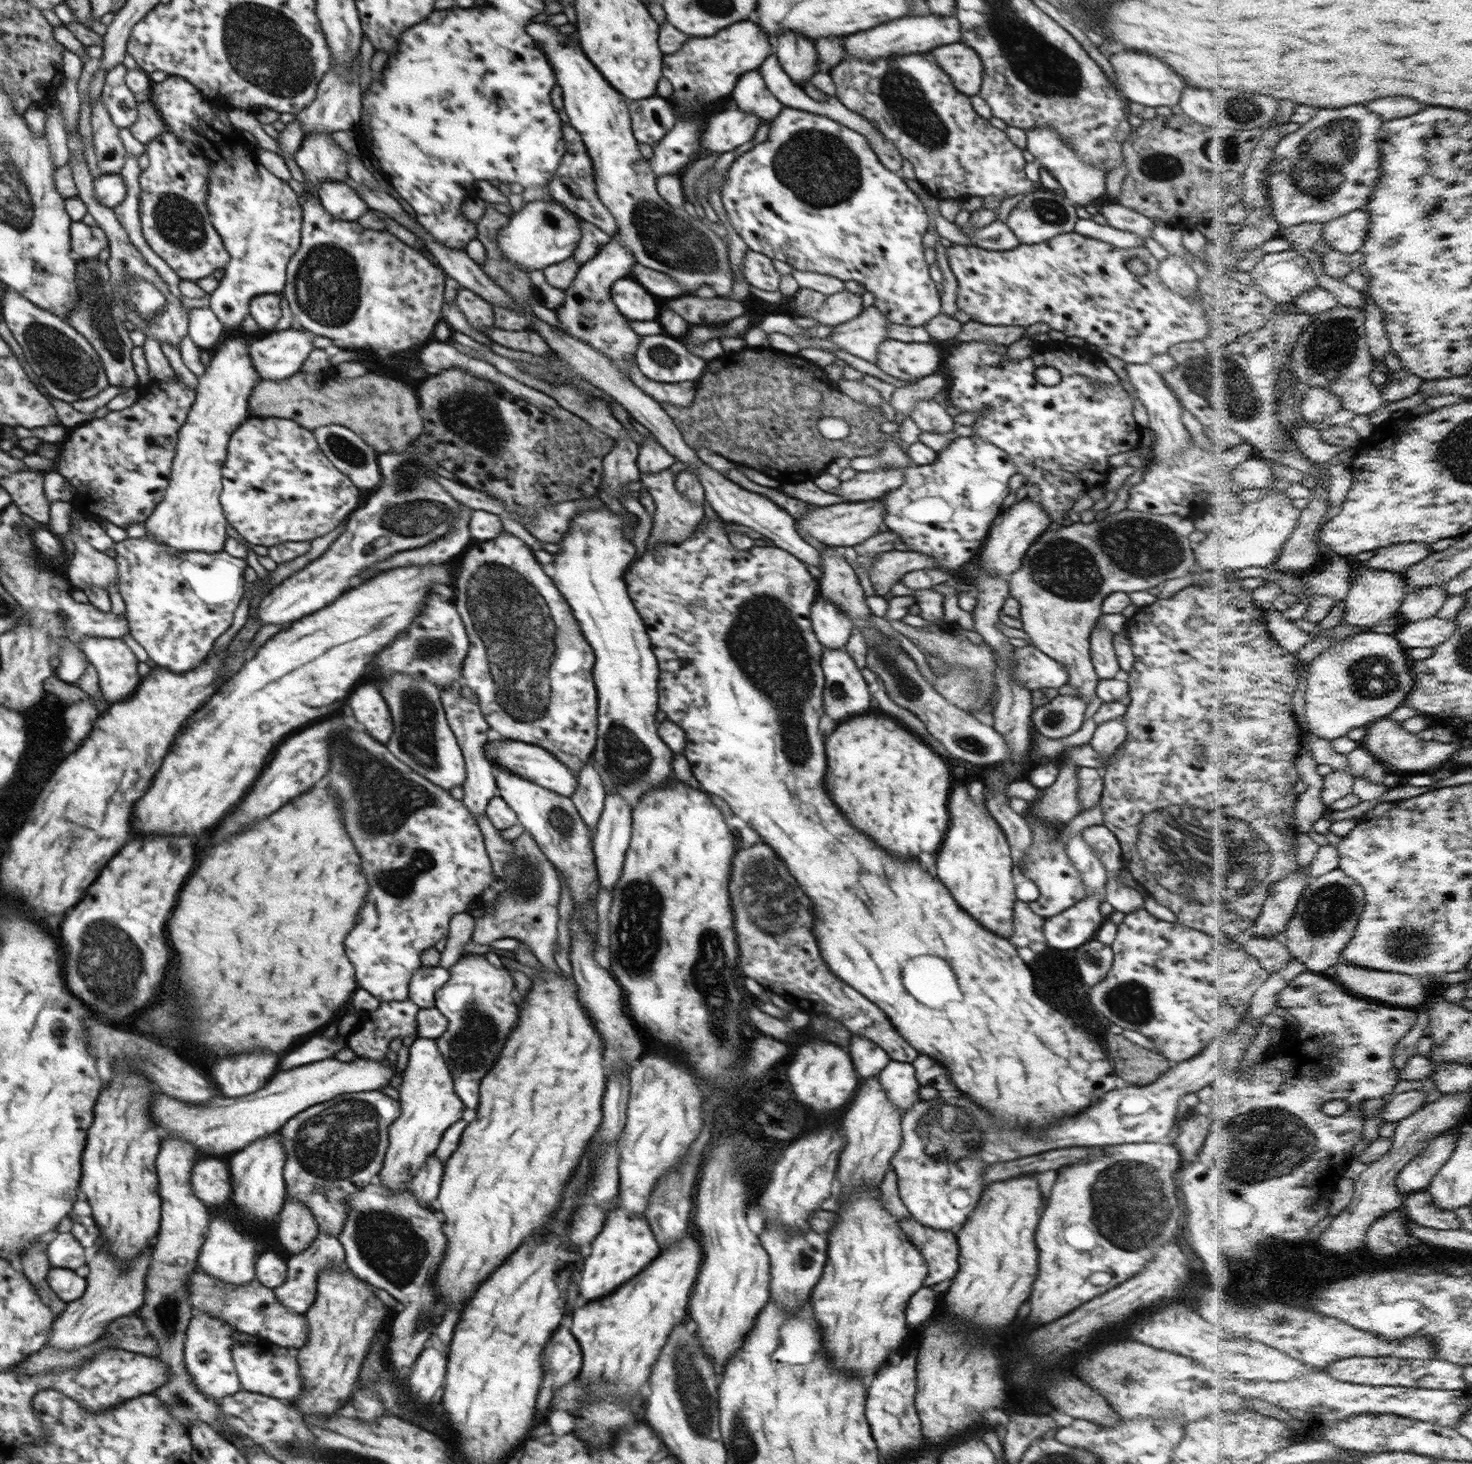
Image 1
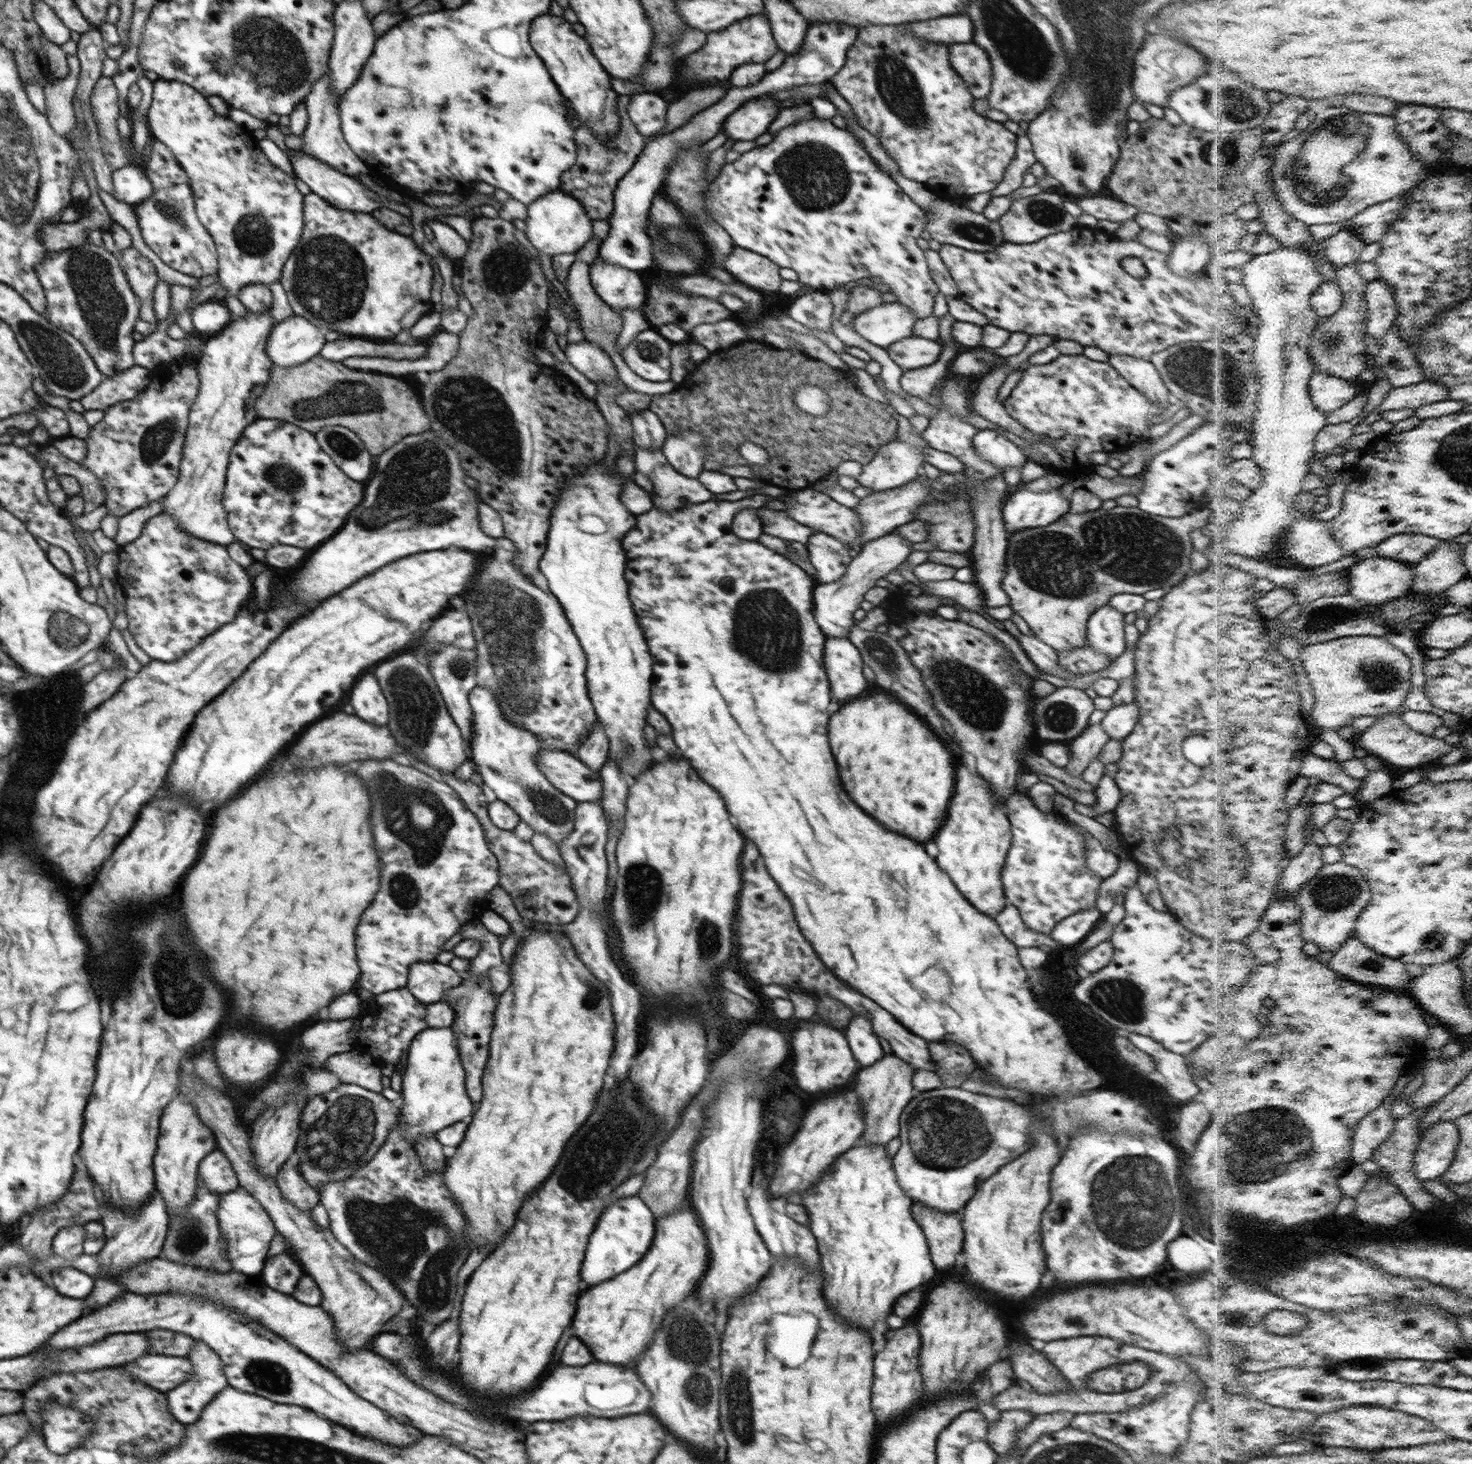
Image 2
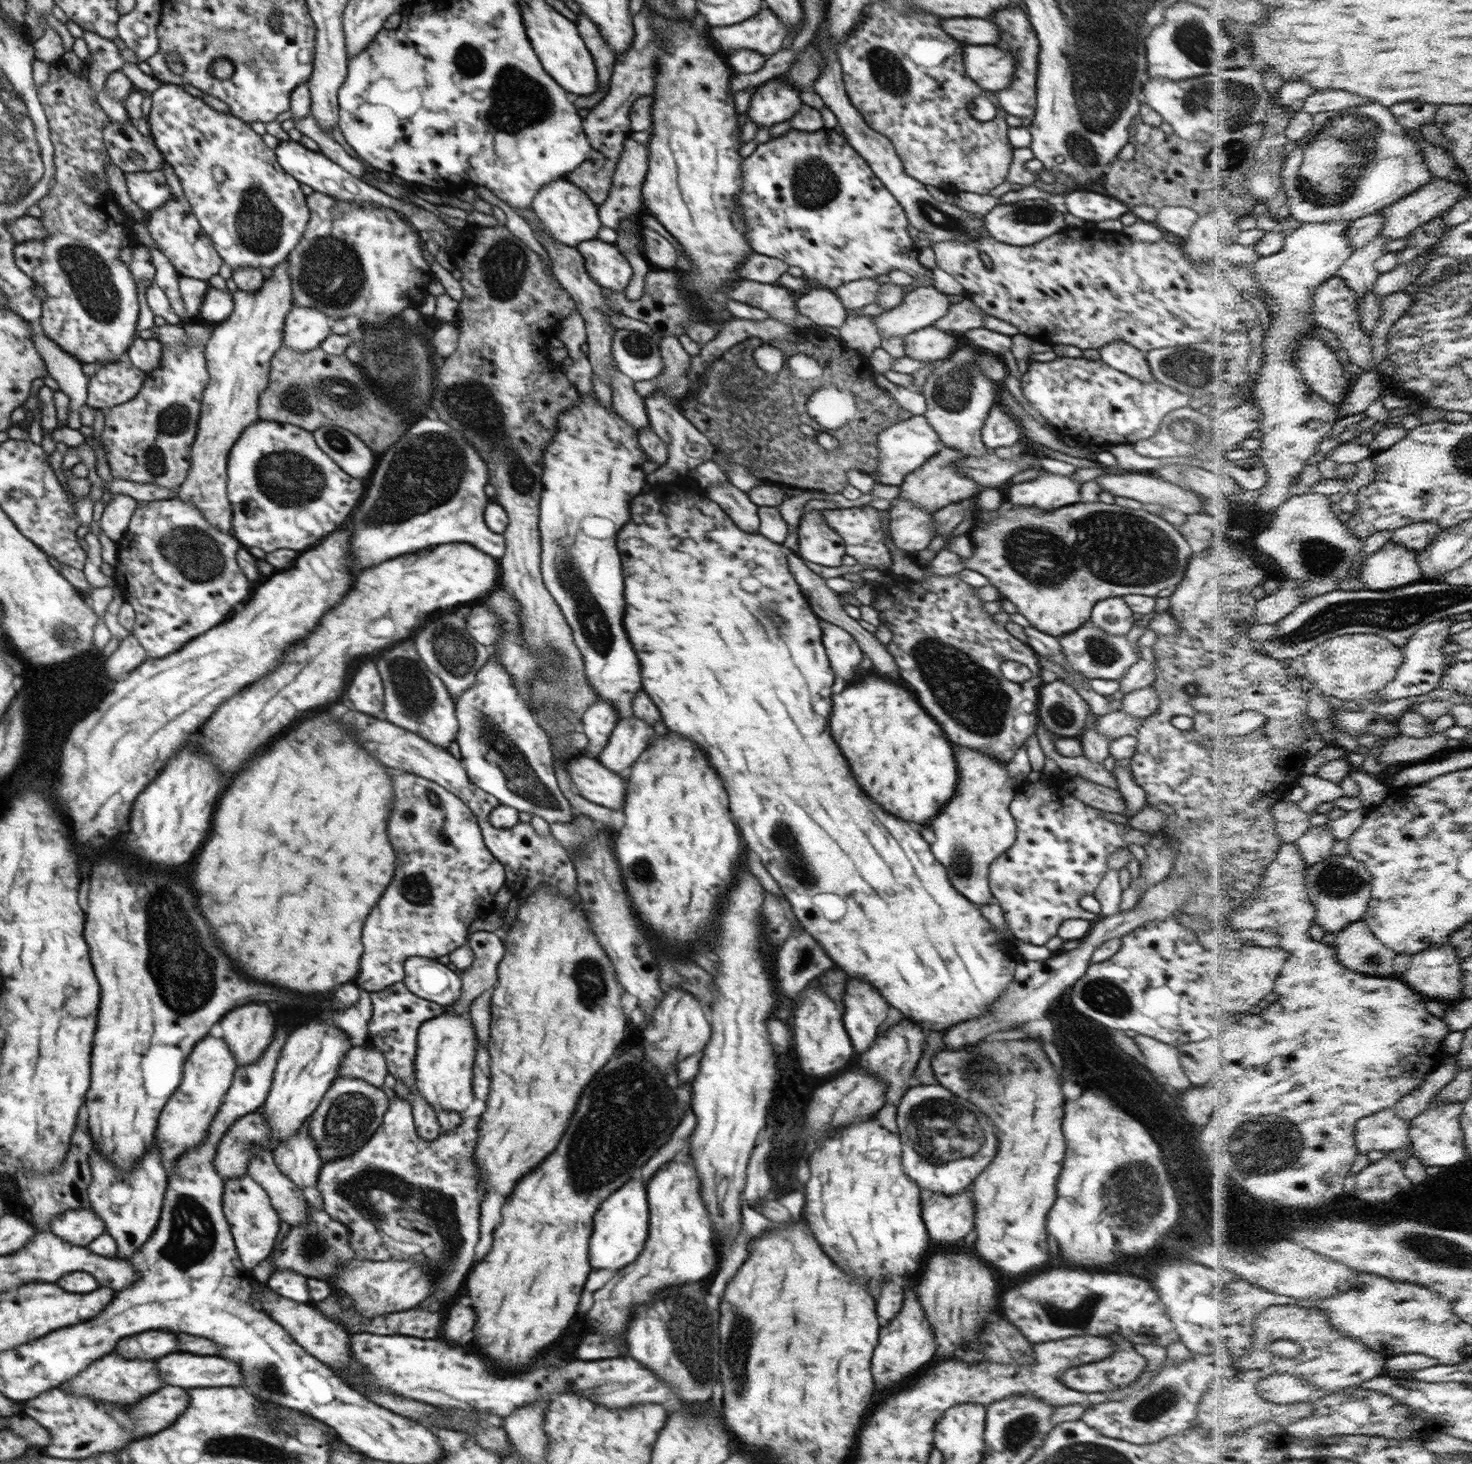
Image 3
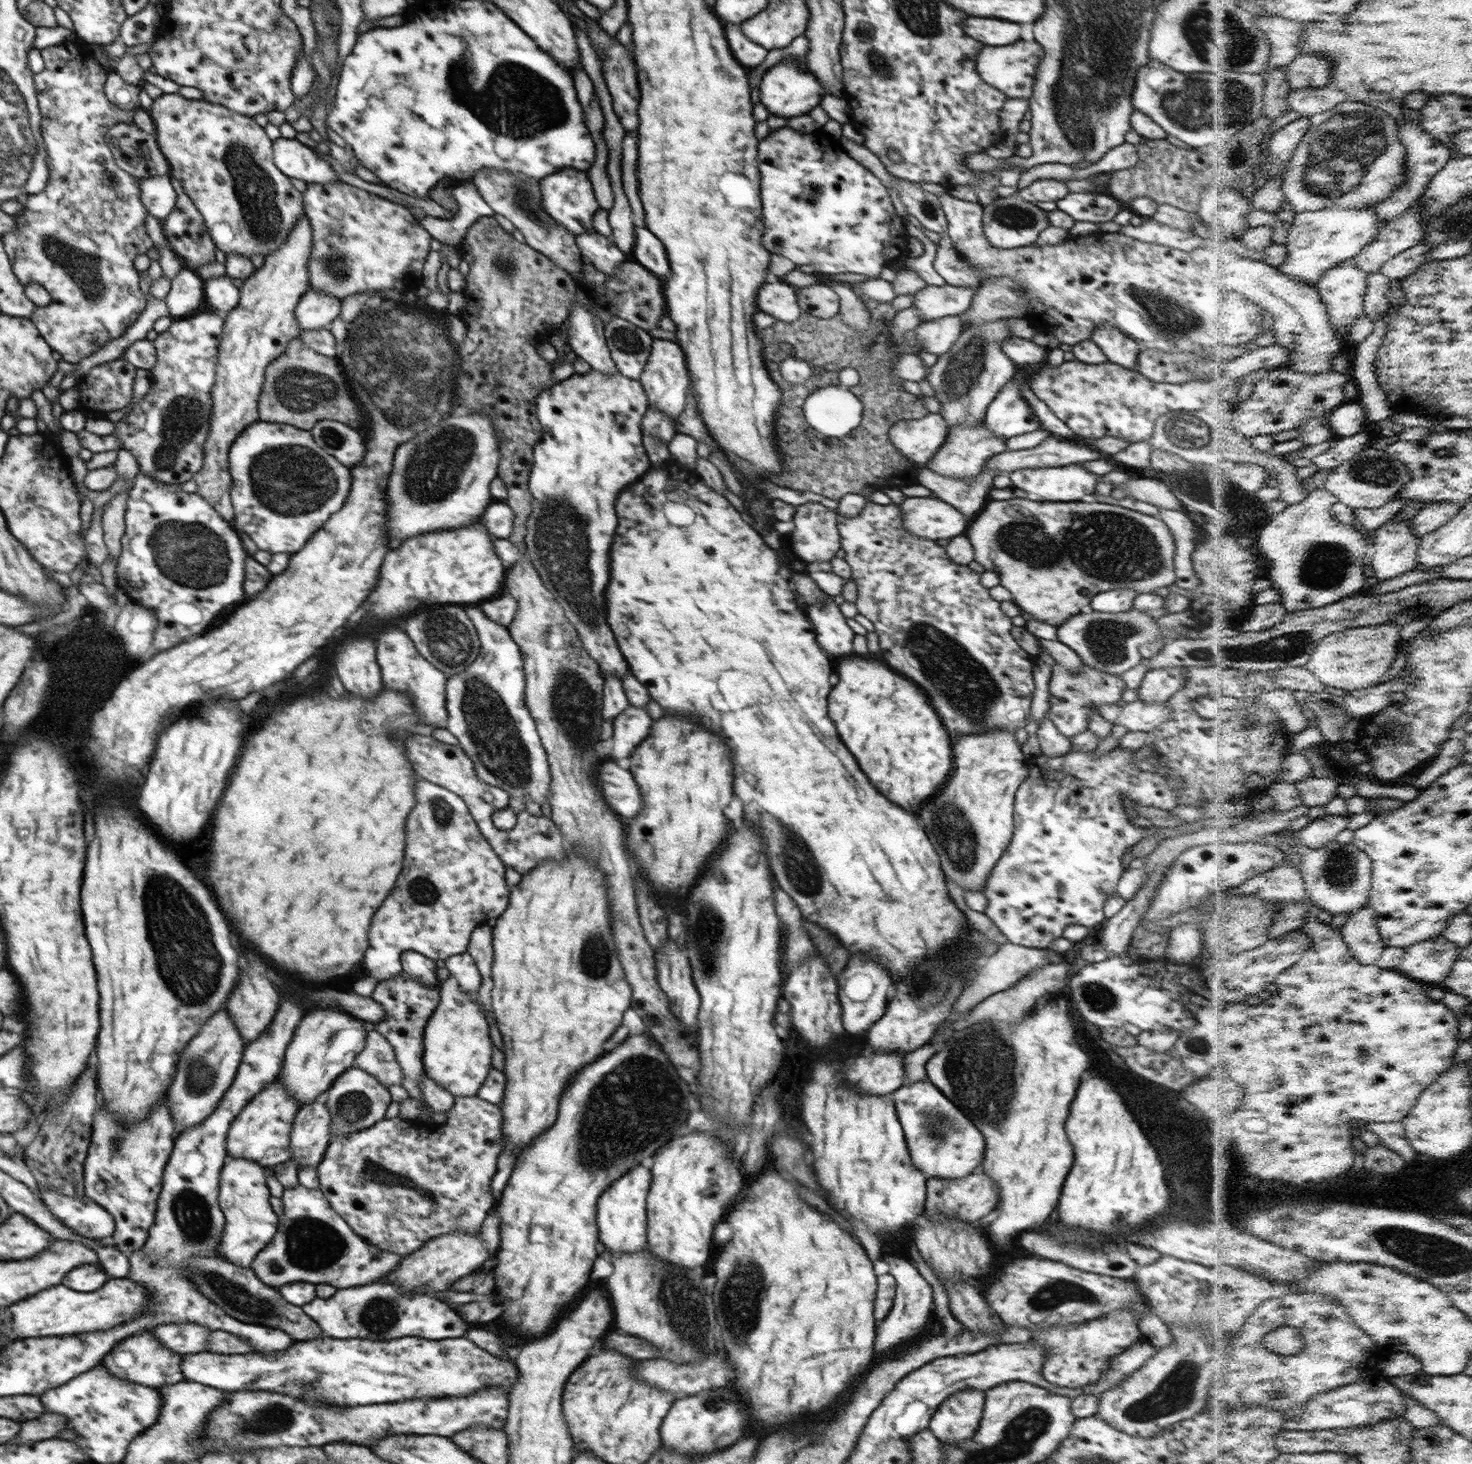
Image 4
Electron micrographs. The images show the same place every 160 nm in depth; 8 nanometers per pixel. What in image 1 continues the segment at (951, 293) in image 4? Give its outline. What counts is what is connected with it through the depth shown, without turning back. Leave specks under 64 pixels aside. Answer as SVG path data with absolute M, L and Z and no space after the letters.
M874 306L868 307L860 311L859 315L848 322L844 322L835 326L832 332L827 336L838 349L846 350L854 356L859 356L868 362L874 363L876 360L876 353L878 345L889 338L887 336L887 326L892 323Z

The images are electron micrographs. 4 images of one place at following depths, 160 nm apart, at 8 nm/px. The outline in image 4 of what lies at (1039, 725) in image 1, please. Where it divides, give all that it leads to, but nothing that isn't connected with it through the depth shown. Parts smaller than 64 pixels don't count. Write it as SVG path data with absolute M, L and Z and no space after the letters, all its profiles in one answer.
M1057 662L1051 670L1049 682L1049 719L1054 723L1060 734L1073 737L1088 728L1089 718L1099 710L1103 704L1114 704L1123 698L1126 683L1118 675L1098 671L1083 664L1078 673L1070 673Z

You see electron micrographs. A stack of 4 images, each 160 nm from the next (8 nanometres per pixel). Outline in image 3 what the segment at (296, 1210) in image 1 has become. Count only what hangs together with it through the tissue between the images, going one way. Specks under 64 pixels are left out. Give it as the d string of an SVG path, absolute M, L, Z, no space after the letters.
M309 1118L296 1134L288 1138L288 1141L278 1144L272 1152L280 1172L302 1189L317 1184L323 1165L318 1148L310 1138L308 1121Z

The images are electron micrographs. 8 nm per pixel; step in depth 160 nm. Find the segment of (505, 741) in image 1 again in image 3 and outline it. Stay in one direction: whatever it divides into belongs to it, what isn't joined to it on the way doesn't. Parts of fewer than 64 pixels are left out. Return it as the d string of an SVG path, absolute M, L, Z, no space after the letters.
M585 754L570 759L565 770L570 776L571 784L575 785L577 794L594 804L614 811L622 810L626 790L618 772L604 766L598 758Z

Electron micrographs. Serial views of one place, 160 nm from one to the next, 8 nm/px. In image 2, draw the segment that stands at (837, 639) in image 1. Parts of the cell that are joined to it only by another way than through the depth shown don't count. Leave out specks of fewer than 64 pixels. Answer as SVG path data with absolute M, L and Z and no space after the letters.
M894 532L867 542L861 552L851 559L840 580L828 584L817 584L813 590L813 613L820 630L827 637L848 638L854 625L854 613L860 609L860 603L865 600L866 592L876 588L876 580L885 578L899 564L907 560L912 545L912 542L907 542Z

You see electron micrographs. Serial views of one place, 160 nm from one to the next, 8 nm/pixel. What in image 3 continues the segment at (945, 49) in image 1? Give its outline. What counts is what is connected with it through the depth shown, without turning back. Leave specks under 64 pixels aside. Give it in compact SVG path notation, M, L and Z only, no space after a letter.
M966 44L963 65L980 88L996 93L1007 89L1012 82L1015 60L1012 53L996 46Z

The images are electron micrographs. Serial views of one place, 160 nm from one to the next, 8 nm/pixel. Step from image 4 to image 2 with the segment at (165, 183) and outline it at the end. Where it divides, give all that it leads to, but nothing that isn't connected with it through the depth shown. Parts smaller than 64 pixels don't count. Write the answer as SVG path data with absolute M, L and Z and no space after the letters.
M127 164L124 168L112 171L114 191L111 195L120 202L135 206L152 196L154 189L145 169Z

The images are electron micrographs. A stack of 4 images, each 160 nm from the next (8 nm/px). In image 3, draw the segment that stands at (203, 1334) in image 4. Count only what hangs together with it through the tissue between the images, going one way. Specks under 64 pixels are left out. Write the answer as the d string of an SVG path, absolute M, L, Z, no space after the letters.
M164 1331L141 1332L119 1340L114 1353L132 1360L156 1360L178 1353L178 1333Z

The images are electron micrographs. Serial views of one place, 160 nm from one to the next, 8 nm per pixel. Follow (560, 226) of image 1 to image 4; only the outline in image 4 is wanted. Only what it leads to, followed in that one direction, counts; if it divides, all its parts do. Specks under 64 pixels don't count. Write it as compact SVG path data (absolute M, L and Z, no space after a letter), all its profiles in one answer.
M561 168L539 181L544 212L574 235L595 232L593 214L601 207L594 197L592 184L586 171L577 168Z

